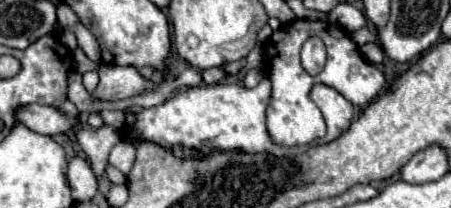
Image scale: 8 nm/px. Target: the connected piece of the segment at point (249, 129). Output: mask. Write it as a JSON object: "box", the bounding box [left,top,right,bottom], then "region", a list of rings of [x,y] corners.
{"box":[138,77,284,155],"region":[[[264,77],[256,87],[248,89],[240,83],[200,85],[176,91],[162,105],[142,109],[138,117],[138,131],[146,141],[154,141],[166,149],[172,145],[190,149],[220,149],[220,151],[246,151],[246,153],[276,153],[282,155],[284,147],[270,139],[266,127],[266,107],[270,105],[270,79]]]}

